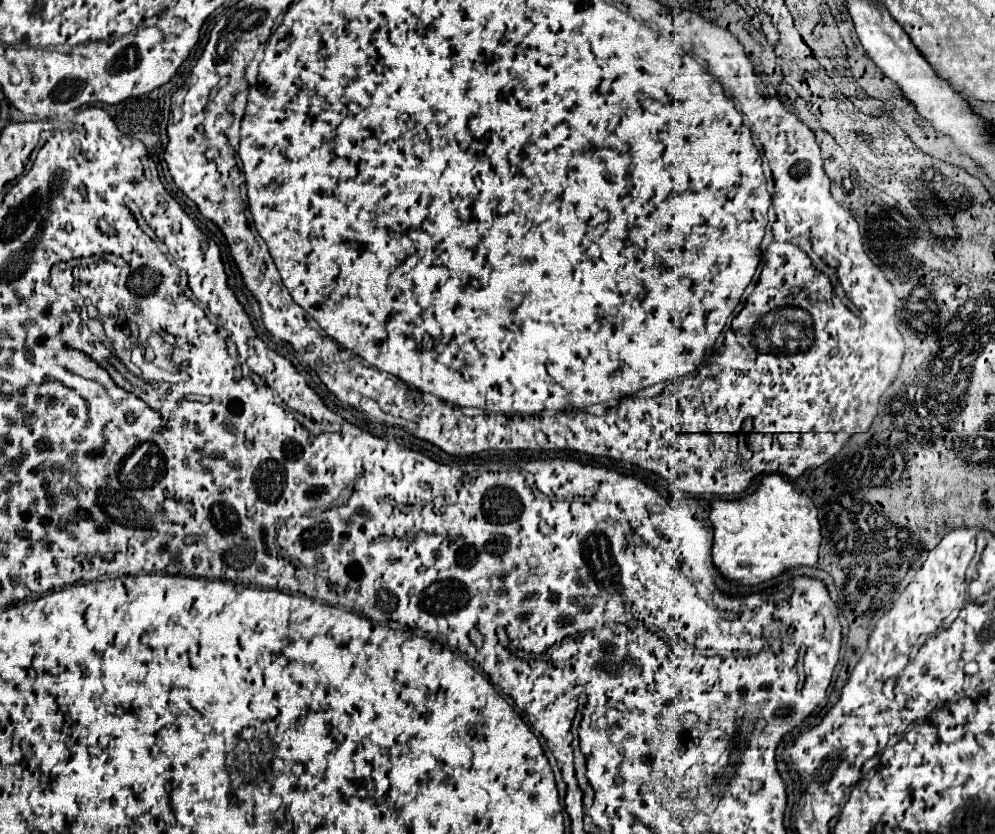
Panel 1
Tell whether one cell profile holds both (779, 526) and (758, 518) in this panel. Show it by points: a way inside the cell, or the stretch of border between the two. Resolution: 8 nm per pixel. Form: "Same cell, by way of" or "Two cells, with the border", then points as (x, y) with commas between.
Same cell, by way of (774, 522)

